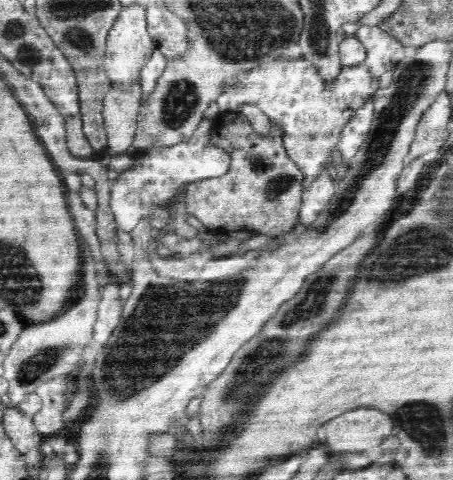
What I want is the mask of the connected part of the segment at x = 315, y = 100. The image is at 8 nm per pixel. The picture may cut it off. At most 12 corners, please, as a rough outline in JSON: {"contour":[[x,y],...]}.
{"contour":[[379,26],[331,83],[303,56],[245,72],[216,99],[255,104],[283,130],[303,191],[341,130],[405,57]]}

